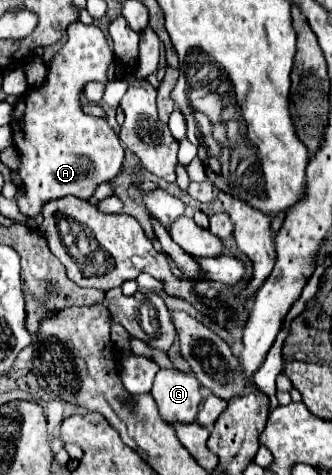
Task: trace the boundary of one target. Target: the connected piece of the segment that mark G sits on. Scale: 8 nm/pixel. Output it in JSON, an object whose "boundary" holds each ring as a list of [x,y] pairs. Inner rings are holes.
{"boundary":[[[160,370],[150,392],[158,404],[160,416],[168,424],[190,424],[202,402],[196,376],[180,370]]]}

